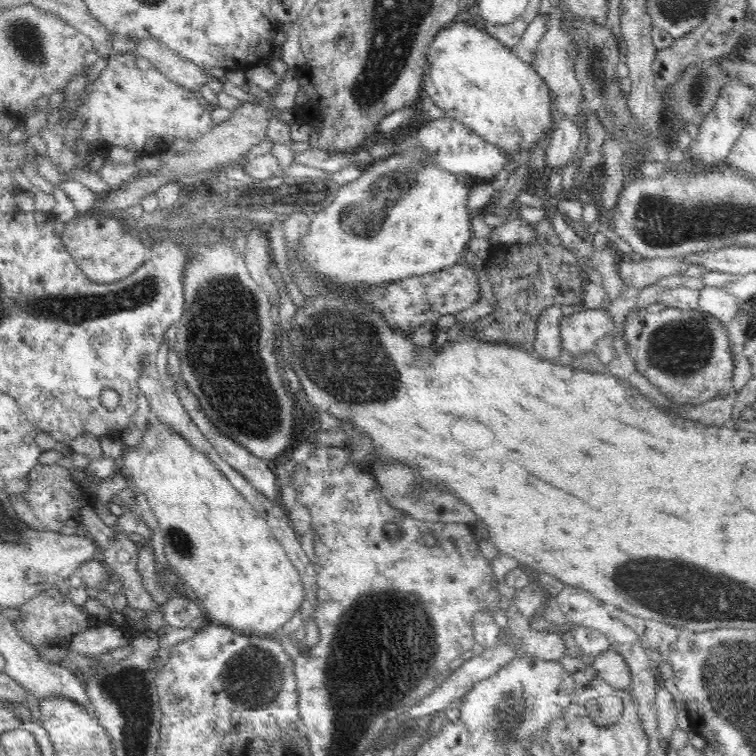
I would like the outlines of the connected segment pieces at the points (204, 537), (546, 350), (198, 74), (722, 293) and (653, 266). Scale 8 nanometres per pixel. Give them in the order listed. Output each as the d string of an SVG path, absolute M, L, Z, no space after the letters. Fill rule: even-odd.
M151 417L150 426L144 432L142 441L136 446L124 447L124 452L120 459L120 465L132 476L139 491L146 495L148 503L152 508L154 517L158 521L159 530L163 535L163 543L166 559L169 561L169 567L177 574L183 584L187 587L189 594L199 603L199 606L205 611L206 617L215 625L222 625L230 628L232 631L242 635L251 636L274 636L279 637L281 630L290 621L292 616L301 608L301 602L304 598L304 585L302 579L294 564L289 560L283 546L274 537L268 522L262 519L253 509L252 506L232 487L232 483L224 476L221 470L199 450L194 450L188 441L182 438L175 430L171 430L165 422Z
M549 306L538 319L534 354L542 360L555 361L562 352L560 323L564 315L560 307Z
M154 38L136 42L136 53L148 59L168 80L188 91L200 91L211 79L196 64L172 53Z
M704 286L699 292L698 309L718 319L723 326L730 326L740 310L740 301L726 291L726 286Z
M619 257L618 275L623 285L644 289L659 278L678 275L688 268L688 264L678 257L643 258L633 261L629 257Z

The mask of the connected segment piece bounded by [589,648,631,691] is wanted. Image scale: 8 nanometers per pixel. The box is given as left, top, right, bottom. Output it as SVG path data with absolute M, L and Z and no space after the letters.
M609 648L606 652L589 660L597 670L597 674L610 686L623 691L629 690L631 672L621 654Z

